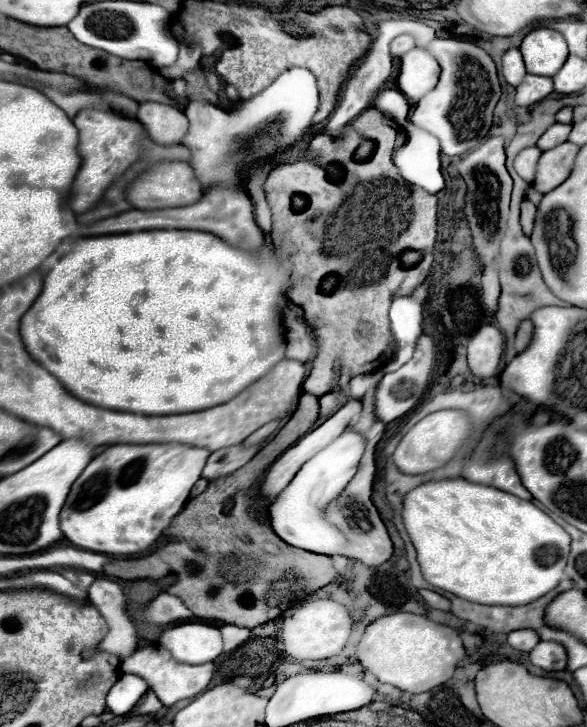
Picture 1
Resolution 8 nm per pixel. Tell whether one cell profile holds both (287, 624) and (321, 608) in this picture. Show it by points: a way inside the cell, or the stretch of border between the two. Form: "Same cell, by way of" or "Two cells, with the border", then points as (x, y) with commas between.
Same cell, by way of (289, 624)

